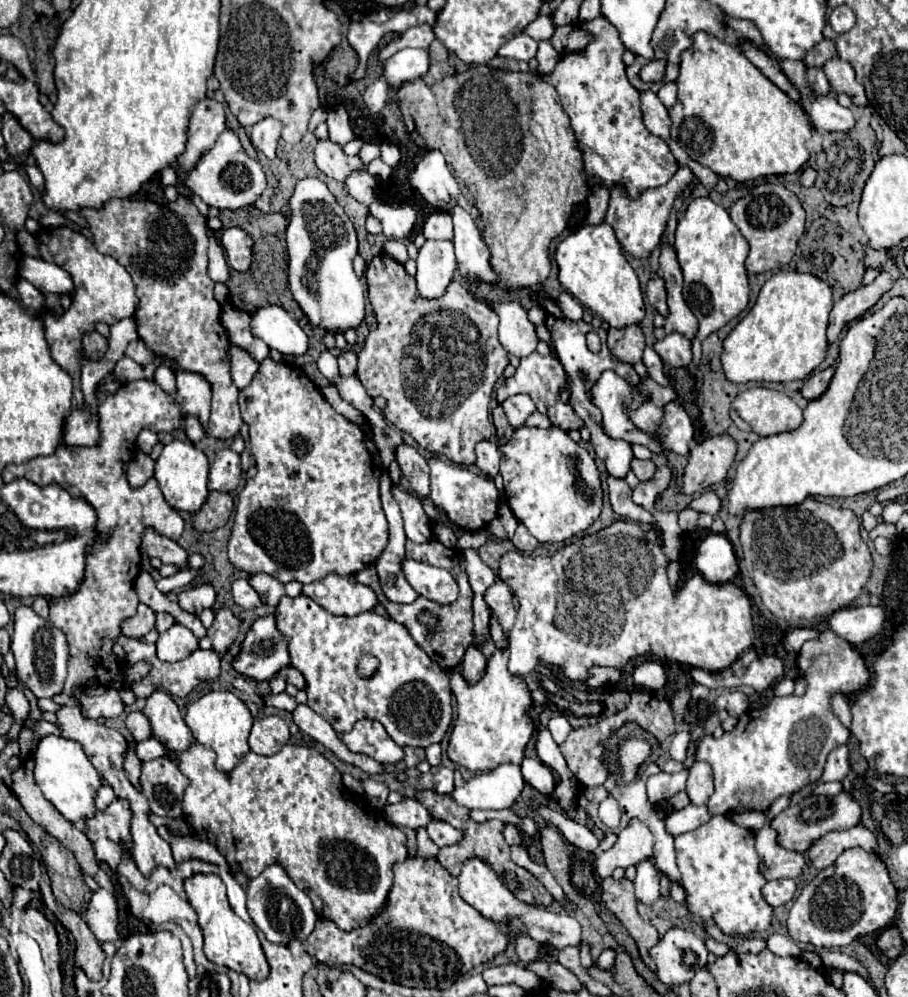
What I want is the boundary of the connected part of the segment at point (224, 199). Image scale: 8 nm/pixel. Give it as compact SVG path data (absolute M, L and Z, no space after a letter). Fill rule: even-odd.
M224 130L218 136L216 144L208 152L204 152L196 162L196 166L188 172L186 186L212 208L236 210L242 206L250 206L258 200L258 196L266 188L266 176L262 172L260 162L252 160L244 152L238 136L232 130Z

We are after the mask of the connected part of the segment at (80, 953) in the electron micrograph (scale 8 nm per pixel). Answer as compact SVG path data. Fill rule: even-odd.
M46 873L41 877L39 888L42 899L46 902L46 906L50 908L50 912L74 936L74 942L76 942L74 962L86 972L86 976L90 980L100 980L102 978L102 962L104 962L106 956L104 956L100 944L94 940L94 934L90 932L88 924L78 914L68 912L66 908L56 902L56 898L52 894L50 879Z

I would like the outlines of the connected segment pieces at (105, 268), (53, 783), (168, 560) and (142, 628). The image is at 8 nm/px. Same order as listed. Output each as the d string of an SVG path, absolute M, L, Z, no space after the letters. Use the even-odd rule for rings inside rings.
M52 228L48 232L38 232L36 242L40 248L40 256L64 268L72 276L72 282L74 282L72 306L58 318L48 318L48 312L38 314L38 318L44 324L44 334L46 334L46 342L50 346L52 358L56 360L60 368L64 368L74 378L72 408L82 410L86 408L84 394L80 390L80 372L82 372L80 358L84 356L82 338L84 334L92 332L98 322L116 324L118 320L132 318L138 306L136 288L126 268L122 268L122 264L118 264L112 256L100 254L88 238L84 238L82 234L76 234L70 228ZM46 238L50 238L48 244L46 244Z
M64 736L42 738L34 752L34 776L44 798L52 802L66 820L76 822L96 812L94 792L100 788L102 780L78 742Z
M146 530L140 548L142 548L142 552L146 556L150 556L150 558L156 556L164 564L172 564L172 566L176 566L180 570L184 570L186 564L188 564L188 552L182 546L178 546L174 540L164 538L154 530Z
M140 604L138 612L124 620L122 634L126 638L140 638L140 636L148 634L152 628L154 628L154 612L146 604Z

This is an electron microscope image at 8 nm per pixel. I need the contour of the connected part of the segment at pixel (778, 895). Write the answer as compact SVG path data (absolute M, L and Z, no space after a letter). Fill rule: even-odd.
M772 880L772 882L766 882L762 888L764 900L774 908L792 900L794 892L796 892L794 880Z

